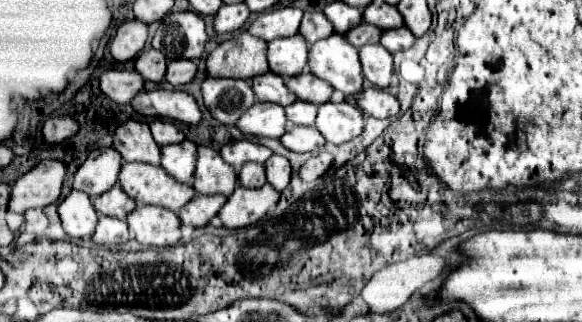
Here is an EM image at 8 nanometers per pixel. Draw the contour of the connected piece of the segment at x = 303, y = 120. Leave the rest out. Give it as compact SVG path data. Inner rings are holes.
M294 102L292 106L284 108L286 112L286 120L296 124L296 126L314 126L316 120L316 106L308 104L308 102Z

